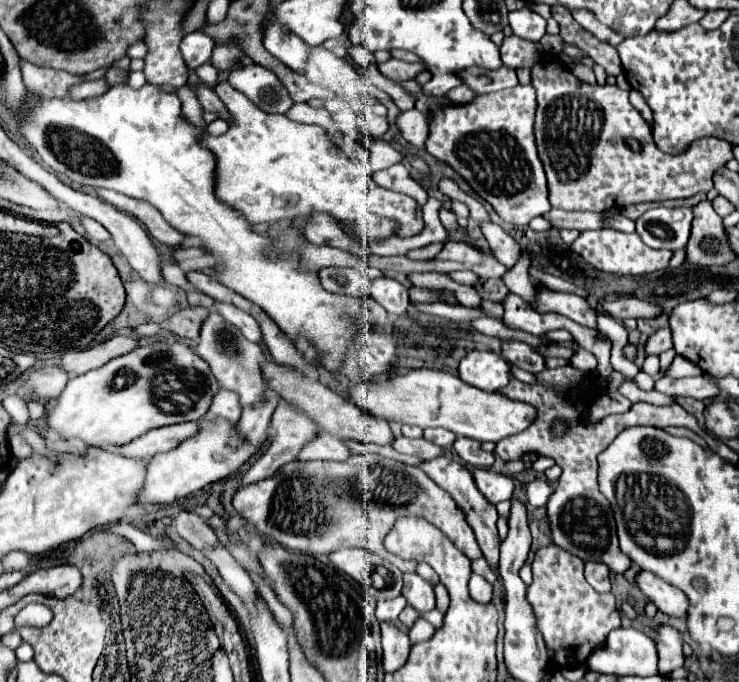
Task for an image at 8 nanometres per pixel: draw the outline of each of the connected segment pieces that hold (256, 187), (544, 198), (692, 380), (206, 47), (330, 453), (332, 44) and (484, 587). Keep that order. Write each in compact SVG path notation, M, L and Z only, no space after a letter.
M220 81L214 87L216 95L224 101L228 111L236 117L232 127L224 135L202 135L200 145L214 153L216 157L216 197L228 205L230 209L242 213L250 223L268 223L292 217L308 217L312 211L326 211L340 223L352 223L354 219L363 219L364 213L376 213L384 217L392 217L400 223L398 235L408 237L416 235L424 229L424 221L416 219L414 209L416 201L404 193L384 189L374 183L370 171L370 153L368 147L372 137L365 137L356 128L349 131L348 135L339 133L335 138L318 125L302 125L286 119L284 115L270 115L260 111L256 105L250 103L246 95L236 91L228 81Z
M516 85L480 95L468 105L446 107L438 115L432 115L430 135L426 139L426 151L430 155L452 165L482 199L492 203L504 221L514 225L528 225L530 219L552 209L546 175L534 145L534 101L536 93L532 85Z
M702 373L698 377L658 377L654 389L666 393L666 395L682 395L682 397L694 397L694 399L714 399L722 391L716 383L716 379L708 373Z
M194 31L194 33L186 35L180 43L182 57L190 69L196 69L198 65L210 61L212 49L214 49L214 41L208 35L204 35L202 31Z
M320 433L312 443L308 443L298 459L300 461L314 461L314 459L324 459L324 461L344 461L352 455L352 451L346 447L346 443L334 435Z
M345 31L340 37L336 39L329 39L325 41L322 46L330 51L330 53L334 53L337 57L341 58L347 58L348 52L343 57L343 48L346 48L348 50L348 47L351 45L349 39L348 39L348 34L346 33L348 31Z
M474 573L472 575L472 599L476 601L482 601L482 603L490 603L492 601L492 583L488 583L482 575Z

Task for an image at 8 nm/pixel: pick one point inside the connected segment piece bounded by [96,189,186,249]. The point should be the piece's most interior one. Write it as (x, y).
(142, 210)

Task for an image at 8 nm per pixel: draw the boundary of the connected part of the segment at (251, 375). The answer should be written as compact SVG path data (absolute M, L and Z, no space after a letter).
M210 313L208 319L202 325L200 331L200 343L196 347L196 353L210 365L212 375L218 381L218 387L230 389L240 395L240 405L250 407L256 405L264 399L268 391L268 383L260 371L260 357L262 357L262 347L258 343L252 343L240 335L236 327L232 327L226 319L222 319L216 313Z

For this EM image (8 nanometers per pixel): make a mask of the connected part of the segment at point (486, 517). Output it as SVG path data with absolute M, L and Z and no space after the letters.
M440 457L440 459L434 459L434 461L424 461L418 465L418 469L422 469L438 487L442 487L444 491L450 493L450 497L456 501L458 509L464 511L466 515L466 521L468 525L472 527L474 535L476 535L476 541L484 553L484 557L488 559L488 563L494 573L497 575L498 582L503 585L502 578L498 575L499 566L499 548L501 541L498 539L498 531L496 531L496 521L498 521L498 513L496 513L496 507L490 505L482 495L480 491L476 489L474 485L474 479L472 479L472 473L458 461L450 459L450 457Z

